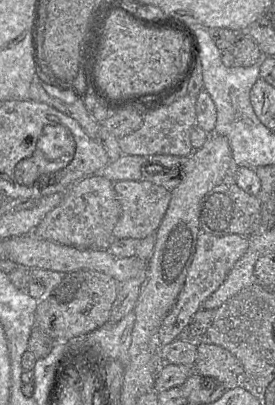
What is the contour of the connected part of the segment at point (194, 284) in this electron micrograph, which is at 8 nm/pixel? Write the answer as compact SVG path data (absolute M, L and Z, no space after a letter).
M204 231L199 232L196 251L184 286L158 330L158 341L161 347L175 341L187 328L194 314L202 308L204 301L221 286L235 263L245 254L248 246L249 238L242 235L215 236Z

